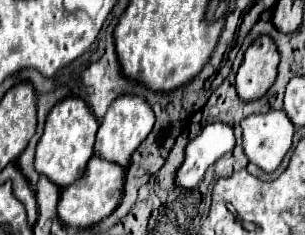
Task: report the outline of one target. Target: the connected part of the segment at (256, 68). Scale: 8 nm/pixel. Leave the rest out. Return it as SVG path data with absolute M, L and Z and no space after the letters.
M260 36L244 54L244 62L236 74L236 90L242 100L258 100L262 98L268 88L276 80L276 68L278 68L278 50L274 48L274 42L270 36Z

